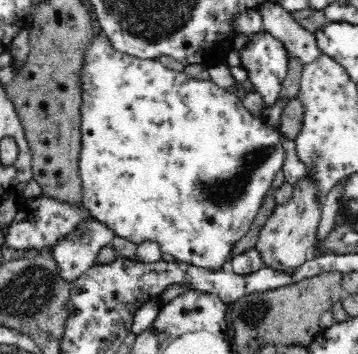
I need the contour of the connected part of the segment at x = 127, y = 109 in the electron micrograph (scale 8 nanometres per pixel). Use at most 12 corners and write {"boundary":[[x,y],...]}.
{"boundary":[[86,45],[94,220],[226,267],[283,166],[210,79]]}

